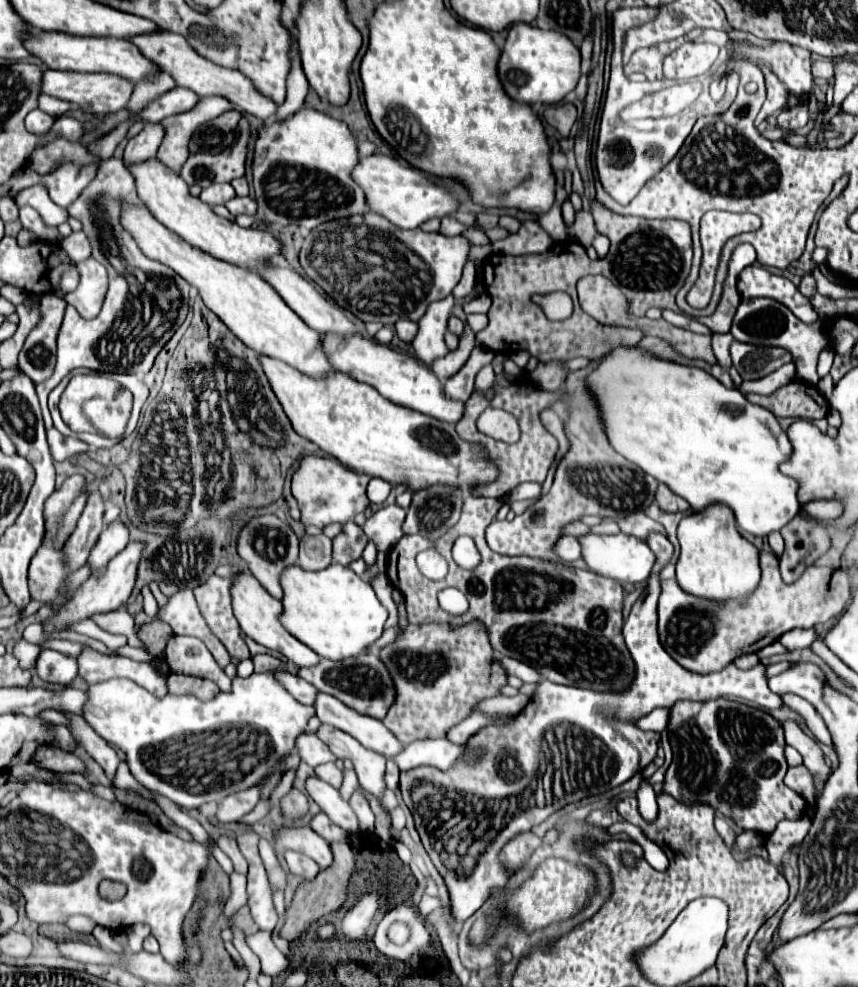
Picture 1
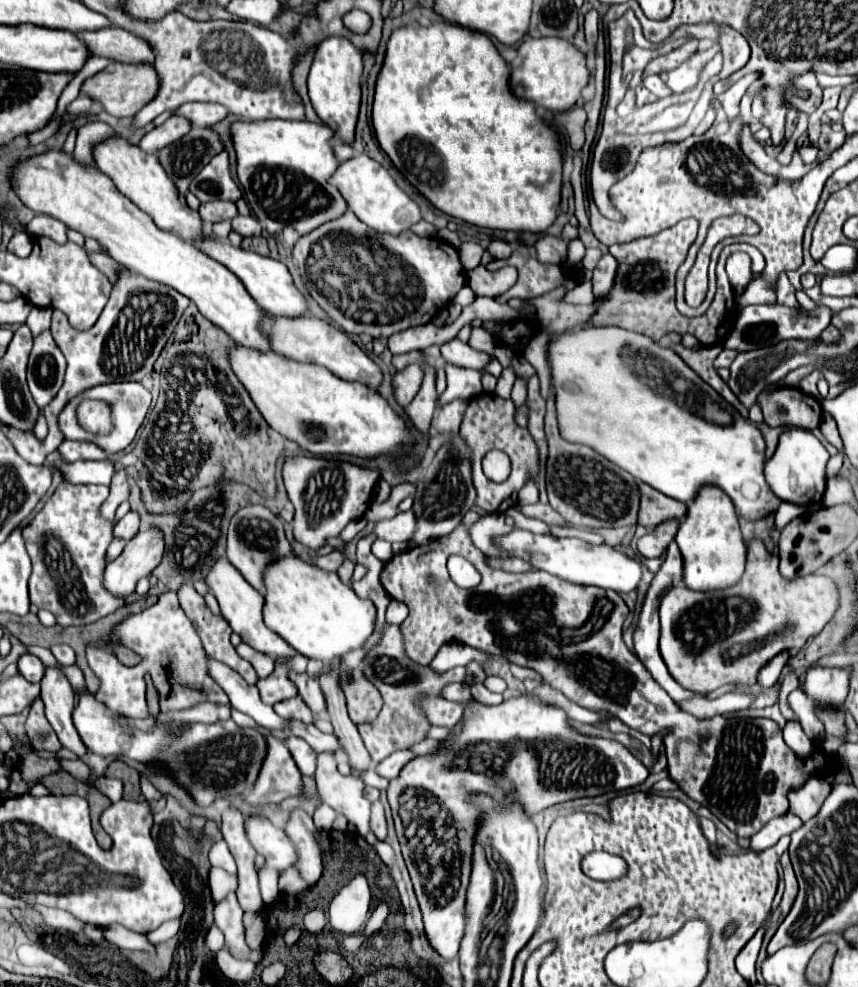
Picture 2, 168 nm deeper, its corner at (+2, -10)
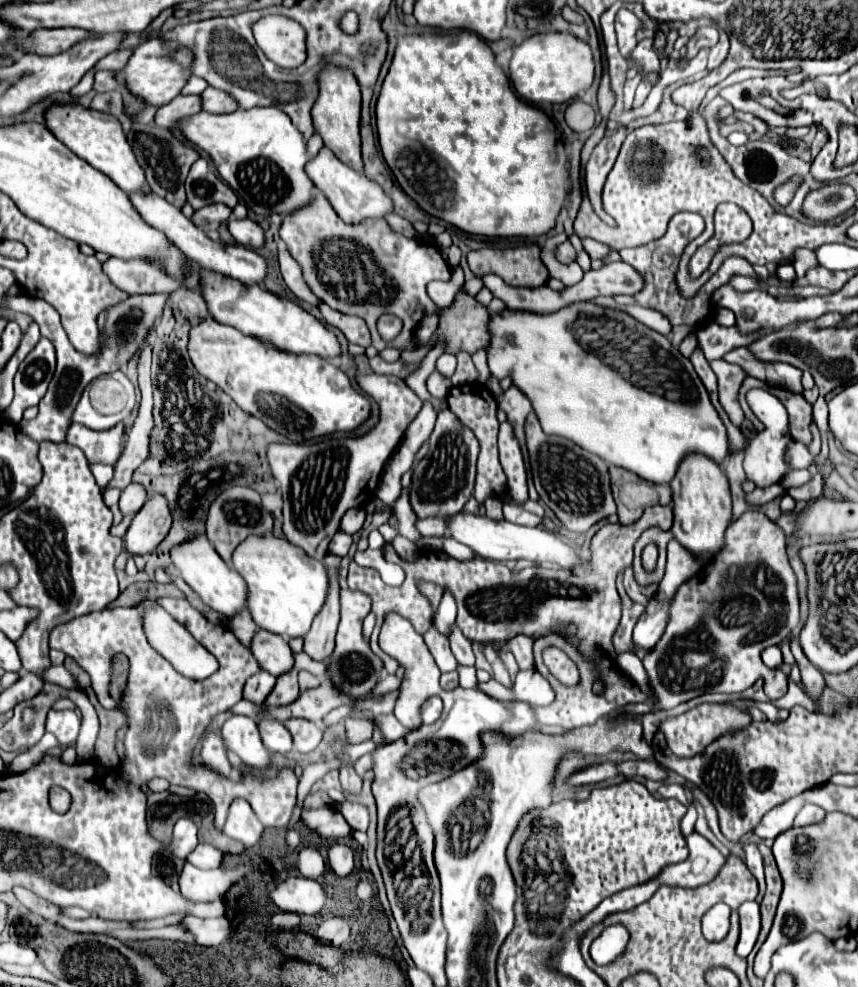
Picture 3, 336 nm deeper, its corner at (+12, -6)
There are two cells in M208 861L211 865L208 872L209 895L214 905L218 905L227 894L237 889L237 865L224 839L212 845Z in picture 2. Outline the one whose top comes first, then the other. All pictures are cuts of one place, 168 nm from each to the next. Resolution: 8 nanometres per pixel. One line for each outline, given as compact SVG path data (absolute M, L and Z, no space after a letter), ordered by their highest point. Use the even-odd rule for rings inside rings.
M224 839L212 845L208 854L208 861L211 867L222 868L225 872L232 875L237 873L236 862Z
M210 867L208 872L209 895L214 905L237 889L237 876L225 872L219 867Z

